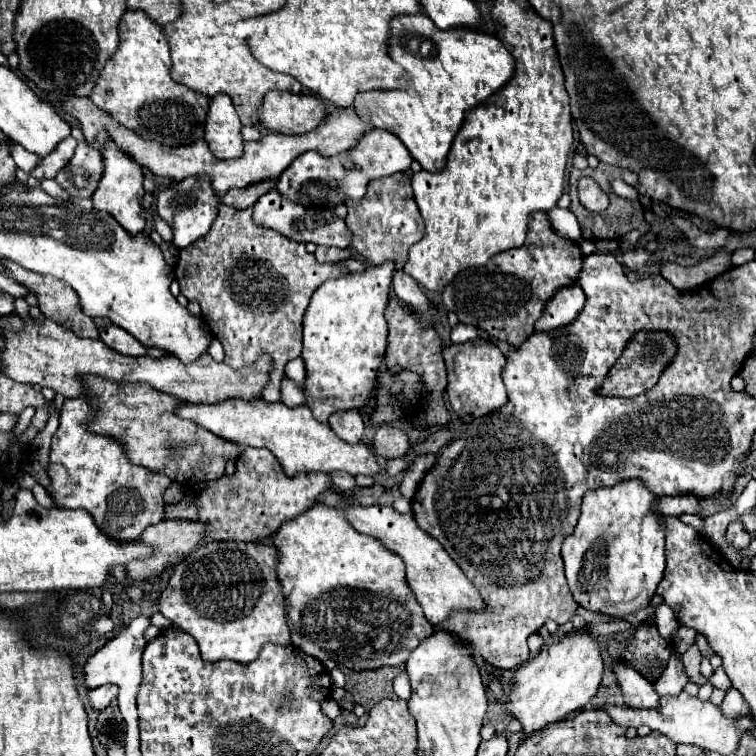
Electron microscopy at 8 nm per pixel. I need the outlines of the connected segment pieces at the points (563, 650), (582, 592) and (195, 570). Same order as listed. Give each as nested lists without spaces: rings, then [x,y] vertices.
[[[545,627],[539,631],[545,645],[535,659],[529,659],[515,673],[515,691],[509,693],[507,709],[515,719],[523,723],[523,737],[529,737],[537,729],[543,729],[551,723],[561,721],[567,713],[581,709],[585,703],[593,699],[593,695],[601,687],[603,679],[603,655],[601,643],[597,637],[589,633],[565,633],[563,637],[551,635]]]
[[[641,479],[585,493],[577,527],[561,549],[571,593],[581,607],[625,617],[651,603],[665,569],[665,515],[657,511],[657,499]]]
[[[203,541],[195,551],[183,557],[173,569],[169,587],[159,599],[159,611],[177,627],[189,633],[201,649],[205,661],[241,661],[249,663],[259,657],[263,645],[289,645],[291,635],[285,619],[285,597],[277,579],[279,563],[277,547],[269,543],[237,543],[237,541]]]

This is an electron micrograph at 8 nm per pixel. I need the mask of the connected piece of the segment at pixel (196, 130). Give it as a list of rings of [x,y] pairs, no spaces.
[[[127,11],[119,29],[121,45],[109,63],[105,63],[93,87],[91,101],[99,109],[109,111],[127,129],[137,131],[143,139],[155,139],[169,147],[189,145],[203,139],[211,97],[171,79],[173,63],[163,27],[151,21],[145,11]]]

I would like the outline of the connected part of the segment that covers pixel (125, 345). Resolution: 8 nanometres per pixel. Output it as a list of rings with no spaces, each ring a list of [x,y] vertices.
[[[107,325],[107,327],[103,327],[99,333],[101,333],[99,339],[101,339],[107,347],[115,349],[115,351],[121,353],[121,355],[141,357],[141,355],[147,353],[147,347],[145,347],[143,343],[139,343],[133,335],[129,335],[125,329],[121,329],[121,327],[117,327],[117,325]]]

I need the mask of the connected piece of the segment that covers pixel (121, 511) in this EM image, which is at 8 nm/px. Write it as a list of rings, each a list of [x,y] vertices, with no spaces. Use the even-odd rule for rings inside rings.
[[[65,399],[59,415],[59,429],[51,441],[51,485],[47,491],[59,507],[89,511],[105,535],[131,541],[137,539],[145,527],[163,519],[163,491],[173,481],[165,475],[155,475],[147,467],[133,465],[117,439],[89,431],[89,423],[93,423],[95,417],[97,411],[85,399]]]

